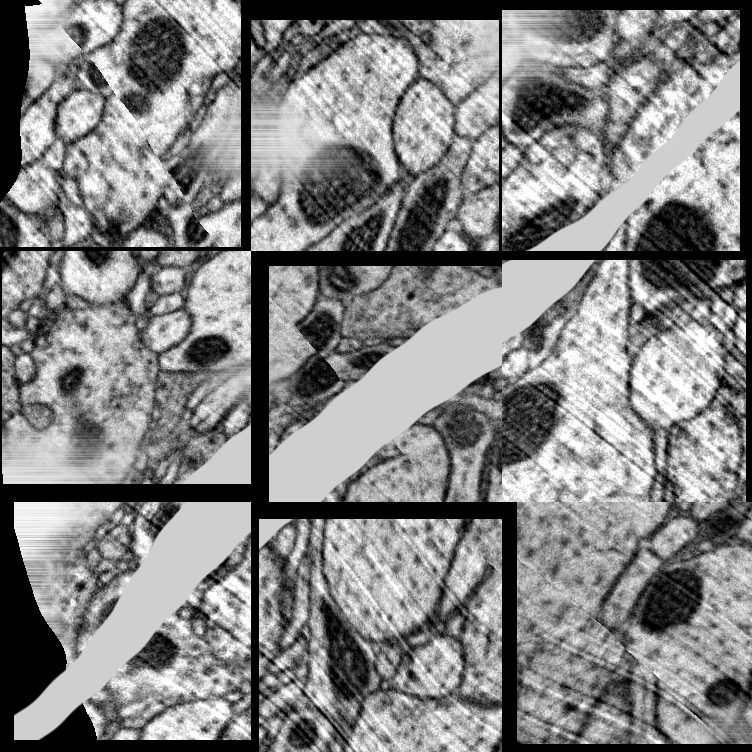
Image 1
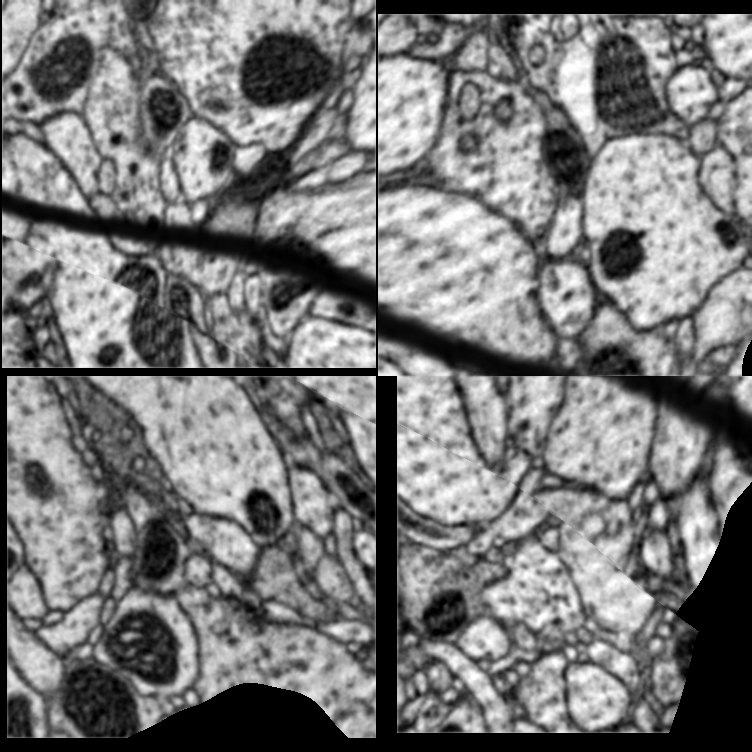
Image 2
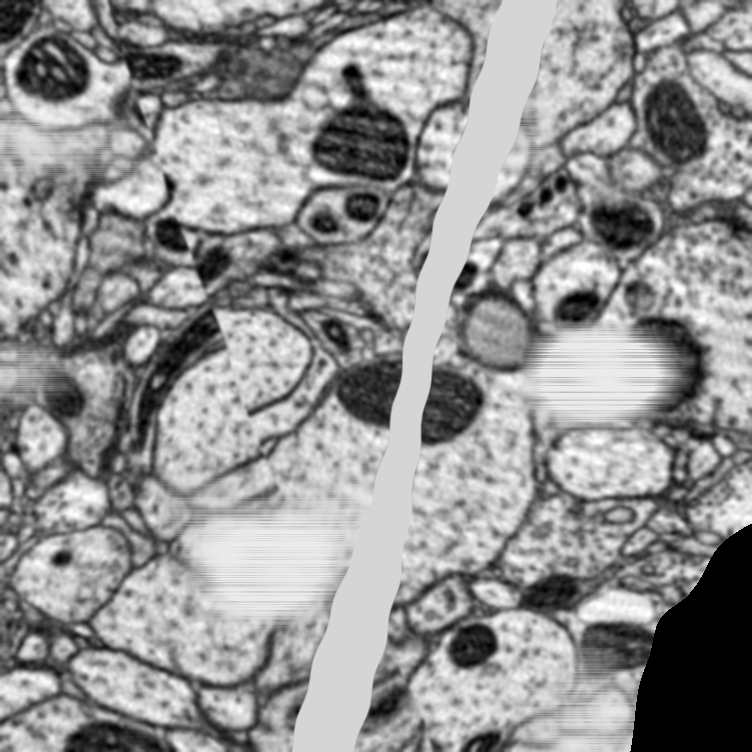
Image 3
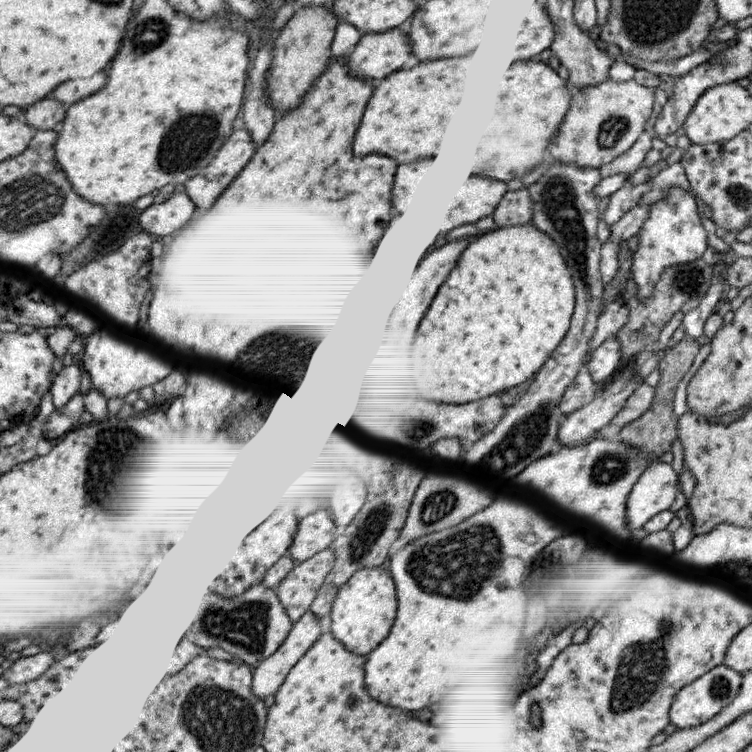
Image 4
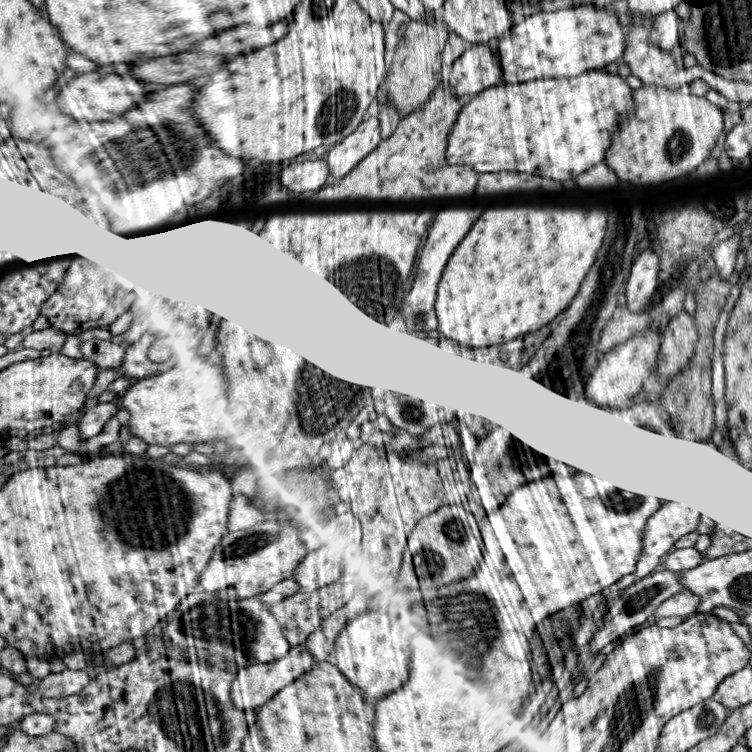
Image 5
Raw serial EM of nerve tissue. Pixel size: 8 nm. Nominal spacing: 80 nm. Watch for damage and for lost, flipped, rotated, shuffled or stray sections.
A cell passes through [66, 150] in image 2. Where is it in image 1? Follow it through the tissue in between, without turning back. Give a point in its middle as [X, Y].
[480, 110]

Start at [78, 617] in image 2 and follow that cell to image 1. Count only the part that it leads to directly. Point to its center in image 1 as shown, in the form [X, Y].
[38, 188]

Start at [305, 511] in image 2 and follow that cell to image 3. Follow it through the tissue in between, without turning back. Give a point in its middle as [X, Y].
[187, 286]

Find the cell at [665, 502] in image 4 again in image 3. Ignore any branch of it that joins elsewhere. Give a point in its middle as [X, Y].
[142, 193]

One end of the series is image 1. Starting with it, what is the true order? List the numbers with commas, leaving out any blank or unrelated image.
1, 4, 5, 3, 2

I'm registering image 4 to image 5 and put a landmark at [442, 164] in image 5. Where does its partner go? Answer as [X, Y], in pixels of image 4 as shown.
[346, 165]

